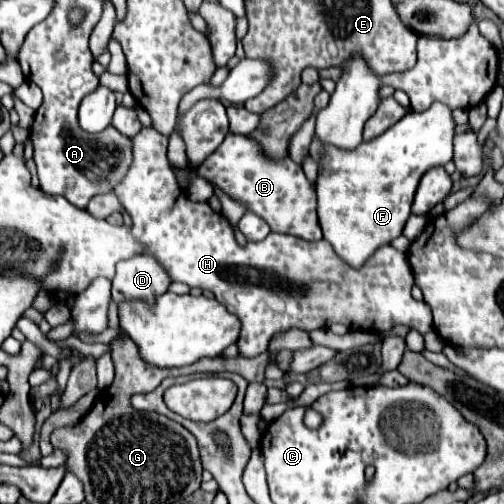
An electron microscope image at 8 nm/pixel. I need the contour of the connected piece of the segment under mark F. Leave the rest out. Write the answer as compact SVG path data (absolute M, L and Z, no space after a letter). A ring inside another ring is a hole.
M433 103L423 113L407 113L383 135L371 141L363 141L351 151L339 149L335 145L323 145L317 175L317 215L323 229L323 239L331 243L335 253L345 263L349 263L351 267L361 267L375 253L375 249L389 245L395 237L401 235L411 215L413 195L421 175L429 167L445 165L453 157L453 131L455 123L451 117L451 109L443 103Z

